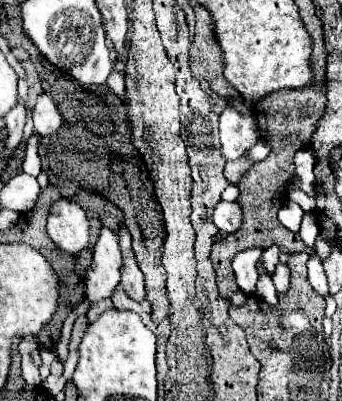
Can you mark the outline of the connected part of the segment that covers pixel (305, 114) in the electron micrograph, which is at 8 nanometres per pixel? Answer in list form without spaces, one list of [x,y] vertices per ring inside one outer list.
[[[316,88],[272,92],[254,104],[254,116],[258,118],[260,134],[272,146],[272,152],[266,160],[252,166],[242,176],[242,180],[236,184],[240,188],[240,196],[236,202],[242,206],[242,212],[244,212],[244,222],[242,222],[240,230],[234,234],[228,234],[222,242],[216,242],[212,246],[210,260],[216,270],[218,288],[220,288],[222,298],[230,298],[230,294],[234,294],[239,289],[231,269],[232,258],[238,252],[254,248],[254,246],[266,248],[272,242],[276,242],[280,246],[280,250],[284,252],[284,244],[280,244],[280,240],[292,240],[292,254],[304,252],[304,248],[296,248],[296,244],[304,244],[300,240],[300,236],[294,232],[288,232],[278,222],[276,212],[286,202],[286,184],[294,176],[294,152],[298,148],[310,146],[312,132],[316,132],[316,124],[318,124],[320,116],[324,116],[324,106],[326,106],[326,98]]]

